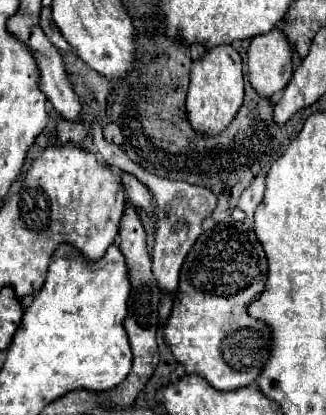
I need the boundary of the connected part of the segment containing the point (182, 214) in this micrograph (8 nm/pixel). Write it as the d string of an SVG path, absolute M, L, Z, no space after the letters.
M93 124L93 142L97 146L97 154L99 154L101 160L105 160L109 166L119 168L121 172L133 174L155 196L155 202L157 202L157 234L155 234L155 246L153 246L153 276L155 276L157 286L159 286L159 290L163 294L169 294L169 296L175 294L181 264L183 264L187 252L191 250L191 246L195 244L195 240L201 234L201 222L207 216L211 216L211 212L213 212L213 208L217 204L215 194L211 194L207 188L193 186L193 184L187 184L187 182L175 182L175 180L159 178L159 176L143 170L141 166L131 162L127 158L127 154L117 144L105 142L99 124Z

